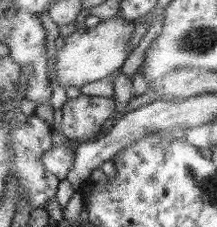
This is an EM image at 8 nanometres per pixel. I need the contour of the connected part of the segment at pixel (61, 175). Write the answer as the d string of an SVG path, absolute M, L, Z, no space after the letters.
M59 129L52 131L52 148L41 155L41 162L45 168L53 173L59 180L66 178L74 162L75 152L71 152L68 138Z

